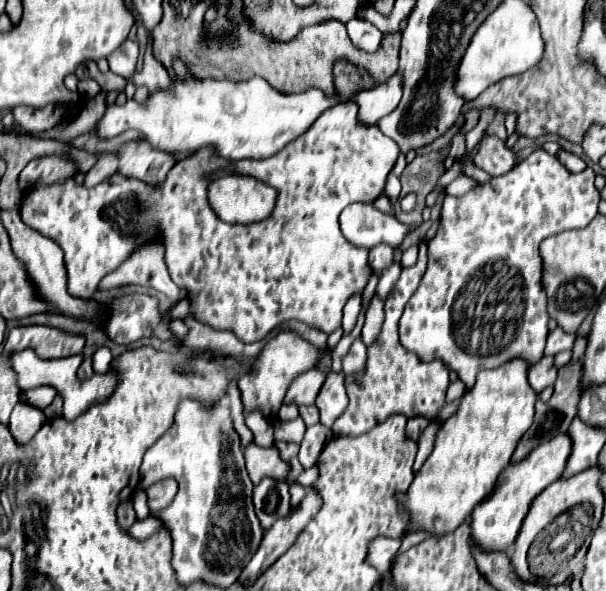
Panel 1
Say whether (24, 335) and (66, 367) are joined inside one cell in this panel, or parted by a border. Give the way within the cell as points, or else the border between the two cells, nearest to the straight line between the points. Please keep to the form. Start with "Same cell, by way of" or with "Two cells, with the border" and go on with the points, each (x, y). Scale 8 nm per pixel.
Two cells, with the border (4, 356), (10, 354), (10, 352), (18, 352), (18, 350), (27, 347), (32, 347), (43, 360), (58, 360), (58, 358), (67, 358), (84, 353)

